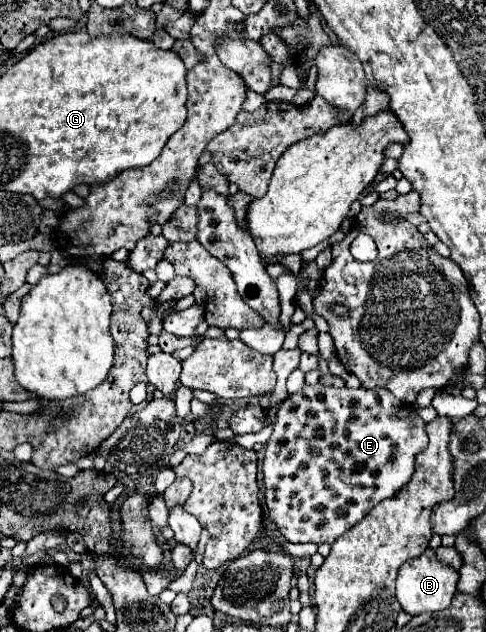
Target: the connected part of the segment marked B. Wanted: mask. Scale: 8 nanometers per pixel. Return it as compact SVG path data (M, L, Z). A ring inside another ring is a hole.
M427 548L419 558L409 560L401 566L399 576L397 576L397 600L399 600L401 608L411 616L417 616L423 612L443 610L451 604L451 600L455 596L457 580L459 580L459 574L451 566L437 562L435 550Z

